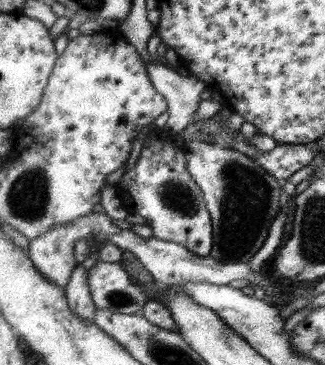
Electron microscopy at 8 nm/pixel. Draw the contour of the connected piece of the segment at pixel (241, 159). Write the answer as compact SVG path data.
M192 141L185 143L183 150L186 153L189 174L202 190L205 204L211 215L213 246L209 255L223 264L247 263L263 246L271 223L281 209L279 199L283 191L283 182L272 177L248 156L222 144Z

